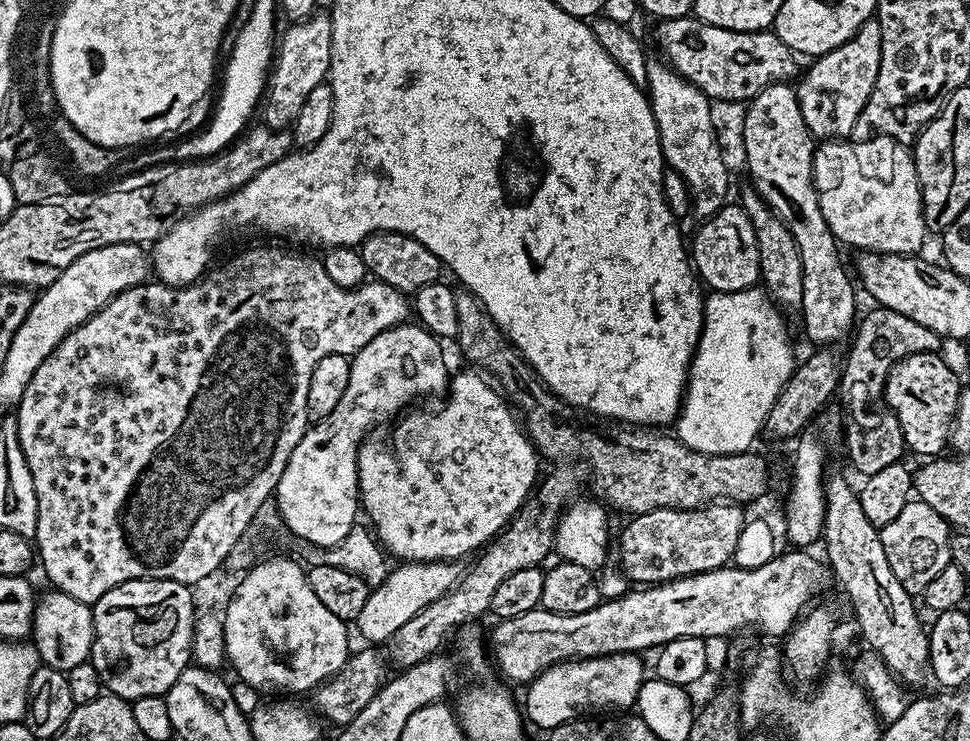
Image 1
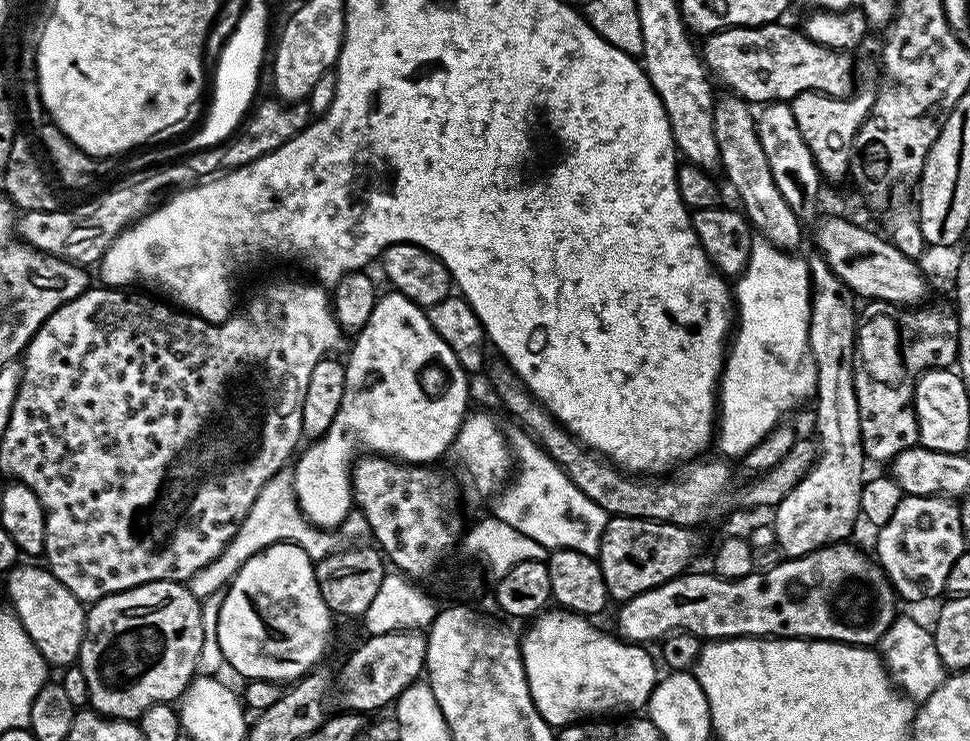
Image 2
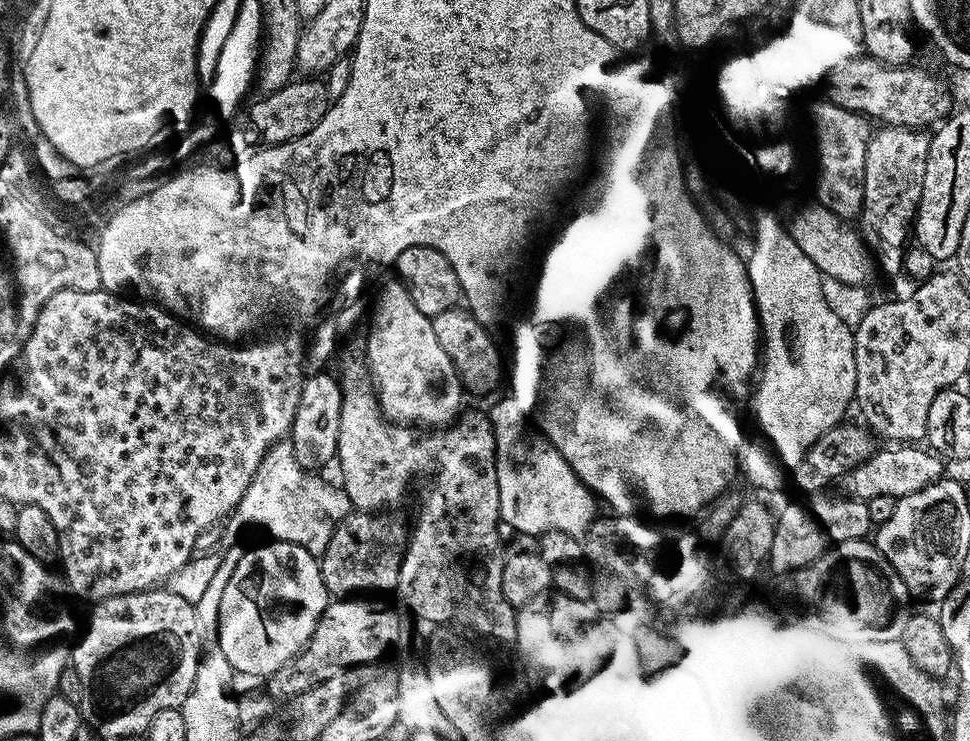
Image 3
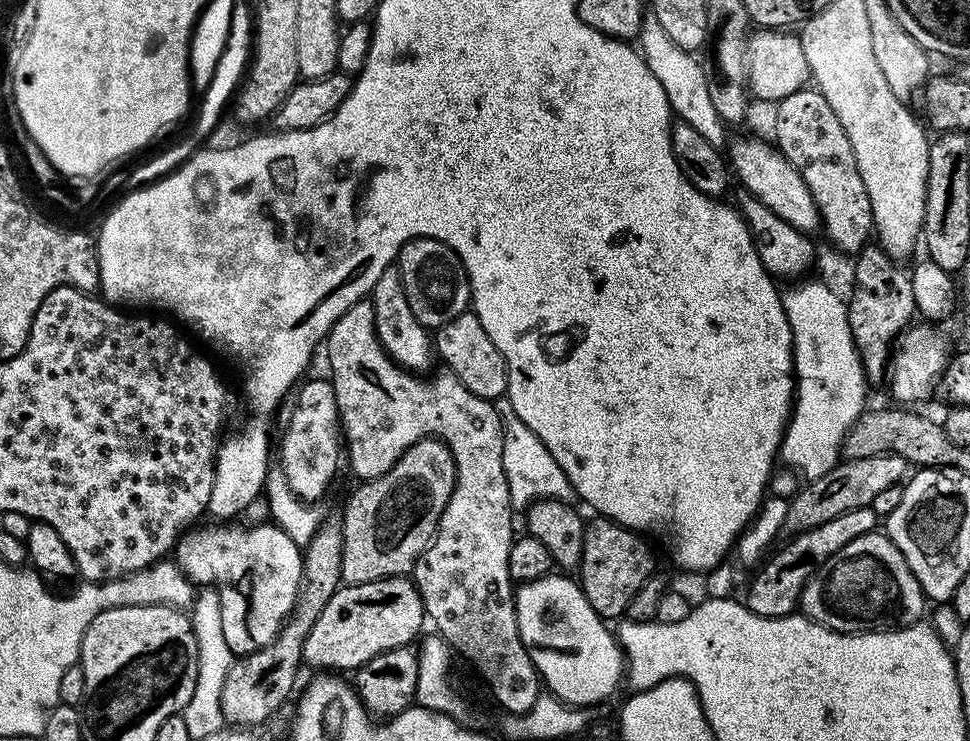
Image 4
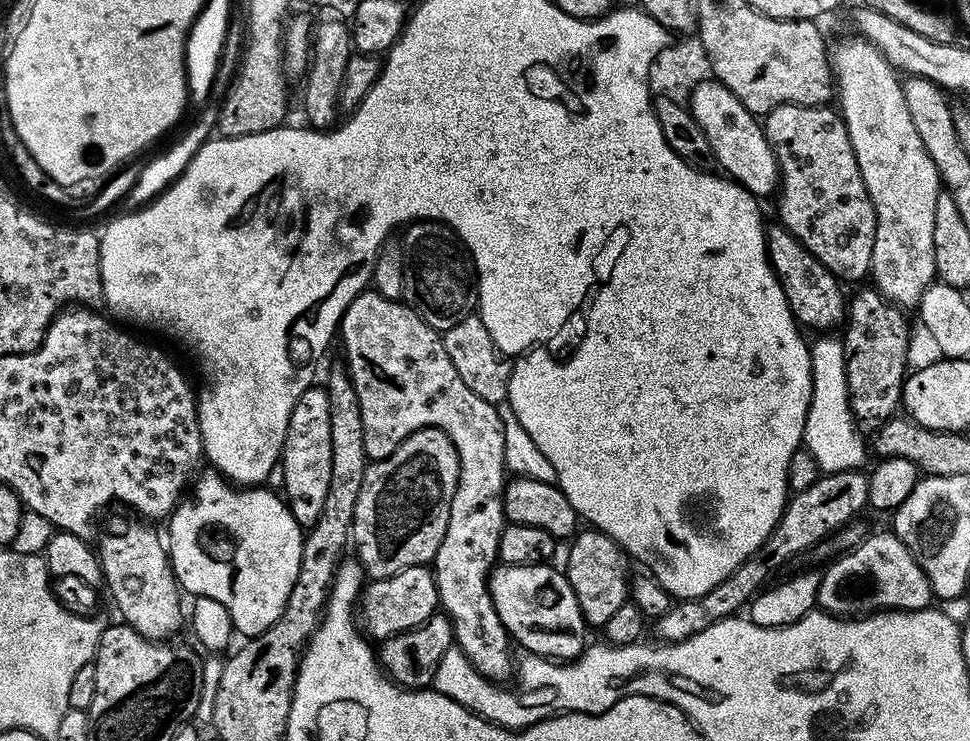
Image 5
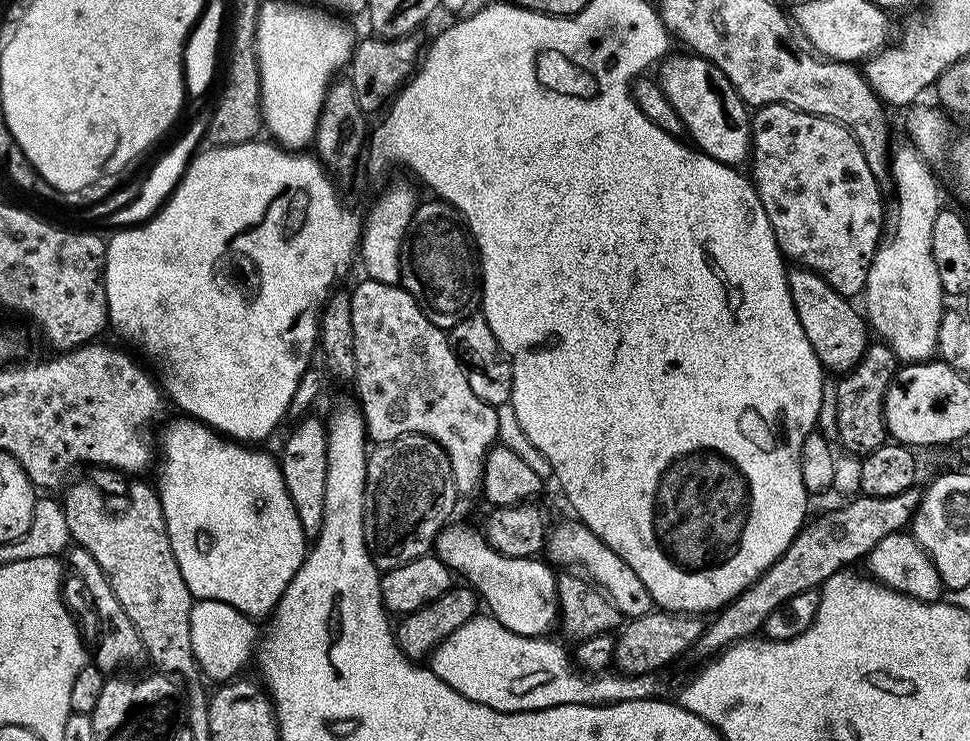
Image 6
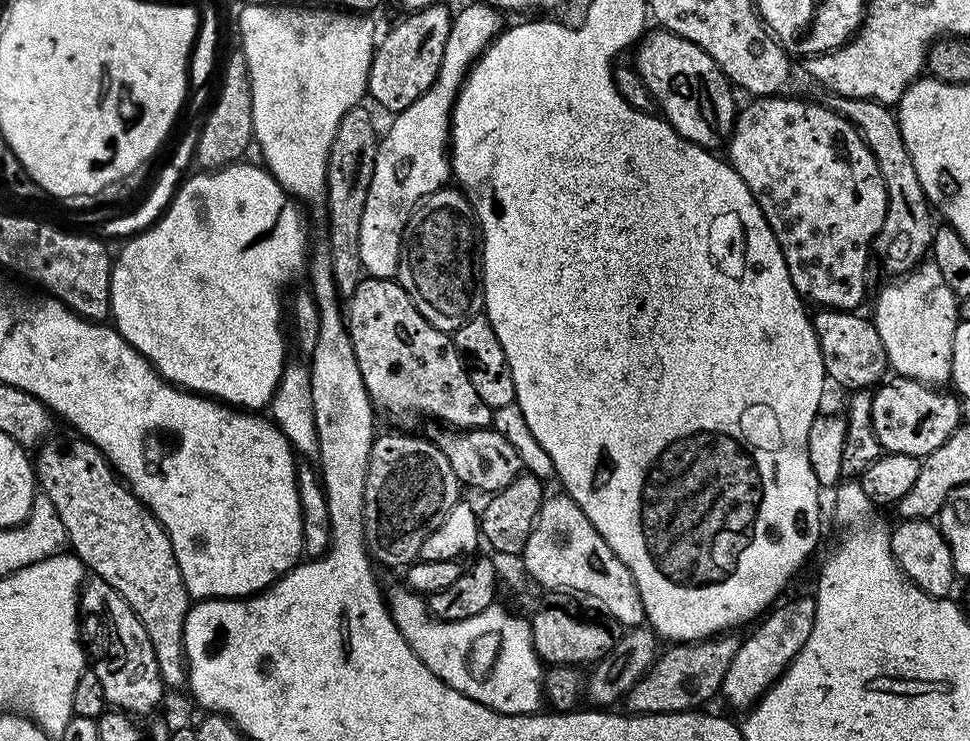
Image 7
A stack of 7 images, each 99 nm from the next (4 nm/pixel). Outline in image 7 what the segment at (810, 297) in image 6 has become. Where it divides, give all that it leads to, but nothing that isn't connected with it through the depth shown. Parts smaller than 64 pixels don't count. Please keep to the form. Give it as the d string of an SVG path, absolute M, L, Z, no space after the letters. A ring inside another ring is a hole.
M820 308L817 313L812 316L812 325L818 338L825 377L847 390L868 390L879 385L890 365L875 323L869 317L867 320L864 316L856 316L860 314L855 311L838 312L834 308Z

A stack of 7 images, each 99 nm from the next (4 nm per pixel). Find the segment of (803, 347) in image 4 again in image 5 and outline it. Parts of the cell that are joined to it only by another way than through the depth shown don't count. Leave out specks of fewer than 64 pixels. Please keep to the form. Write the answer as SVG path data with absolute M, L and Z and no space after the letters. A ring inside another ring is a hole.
M824 334L812 349L812 401L806 414L803 447L816 460L821 473L851 472L863 469L864 459L870 456L866 440L858 431L852 417L850 398L847 394L846 366L843 339Z

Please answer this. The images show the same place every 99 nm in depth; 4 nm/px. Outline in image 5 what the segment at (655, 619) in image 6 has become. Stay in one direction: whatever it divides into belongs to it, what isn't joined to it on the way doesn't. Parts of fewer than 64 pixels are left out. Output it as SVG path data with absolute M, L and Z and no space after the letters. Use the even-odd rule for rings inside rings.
M853 470L851 472L829 472L820 474L812 485L806 490L795 493L785 505L784 513L780 516L776 529L772 531L768 541L758 549L754 554L742 562L742 566L738 570L734 570L734 574L730 574L730 578L726 578L722 582L718 582L718 586L714 586L714 590L710 590L706 594L702 594L698 598L690 598L689 600L681 600L673 603L668 612L662 614L655 621L656 632L660 635L661 641L669 644L677 644L686 638L694 638L694 634L702 634L702 630L706 630L706 626L714 626L714 622L719 620L727 620L735 617L736 612L745 607L751 601L757 592L761 591L777 575L783 564L791 562L795 556L806 551L807 548L815 546L819 540L827 541L829 537L840 531L845 524L853 523L857 519L856 516L860 511L868 508L868 478L863 471Z

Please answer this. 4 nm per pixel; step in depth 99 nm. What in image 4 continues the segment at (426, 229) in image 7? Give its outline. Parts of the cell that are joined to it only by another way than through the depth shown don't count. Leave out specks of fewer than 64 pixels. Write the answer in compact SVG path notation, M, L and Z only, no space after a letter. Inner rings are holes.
M419 236L400 247L398 267L402 274L402 286L406 290L406 302L414 310L414 318L423 328L435 330L446 326L458 314L469 311L472 303L472 287L464 269L464 263L450 246L429 236Z

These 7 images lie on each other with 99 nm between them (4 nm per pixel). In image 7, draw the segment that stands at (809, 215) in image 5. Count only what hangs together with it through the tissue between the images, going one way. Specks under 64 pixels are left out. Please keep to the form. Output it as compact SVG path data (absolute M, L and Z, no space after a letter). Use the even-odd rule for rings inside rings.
M787 95L765 96L753 99L739 109L736 113L736 121L732 124L732 135L726 141L726 159L732 168L746 182L750 194L754 194L754 202L762 210L782 254L786 258L786 270L790 270L790 282L794 282L794 290L805 301L813 300L820 308L834 308L838 312L850 312L859 309L859 304L864 300L864 287L868 284L868 256L870 260L870 249L873 247L876 236L882 230L882 222L886 218L886 206L888 195L886 186L882 180L882 174L878 168L878 162L874 154L866 146L861 138L860 132L849 122L845 116L840 115L832 108L823 103L811 104L808 100L787 100Z

